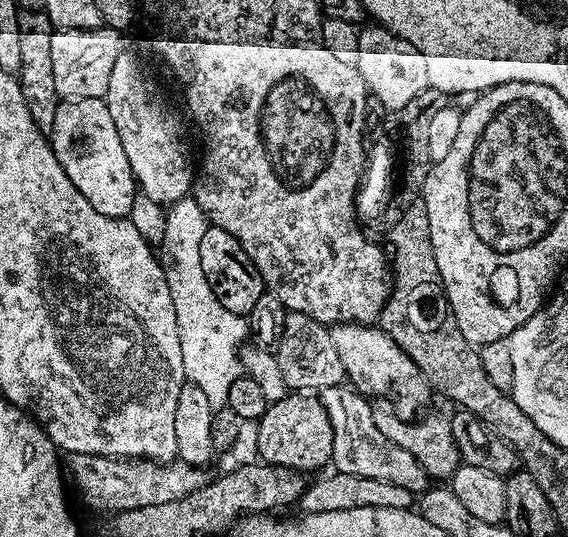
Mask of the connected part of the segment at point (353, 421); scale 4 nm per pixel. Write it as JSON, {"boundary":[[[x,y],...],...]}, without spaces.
{"boundary":[[[338,386],[335,388],[320,389],[319,399],[327,414],[331,418],[333,427],[333,459],[332,467],[343,474],[359,474],[363,478],[375,478],[379,482],[391,482],[395,486],[403,486],[403,490],[414,494],[420,494],[430,487],[431,479],[423,468],[416,461],[414,455],[403,450],[402,446],[397,446],[395,442],[389,440],[386,429],[377,425],[377,420],[373,417],[373,412],[369,409],[370,401],[362,396],[360,392],[349,386]]]}

